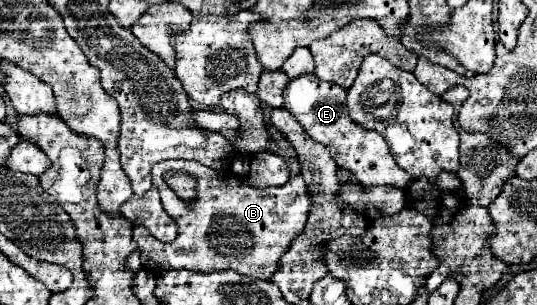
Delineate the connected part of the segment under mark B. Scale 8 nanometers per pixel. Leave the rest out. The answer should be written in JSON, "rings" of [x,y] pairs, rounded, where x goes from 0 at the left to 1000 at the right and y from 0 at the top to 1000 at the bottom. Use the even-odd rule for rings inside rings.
{"rings":[[[311,525],[285,544],[285,597],[307,597],[304,564],[318,551],[352,557],[367,584],[371,643],[363,675],[345,689],[341,721],[337,702],[318,702],[330,675],[311,682],[315,708],[330,728],[330,780],[315,800],[296,800],[296,787],[289,787],[266,741],[248,748],[266,879],[281,892],[307,892],[322,879],[400,892],[430,879],[453,905],[501,918],[501,905],[520,885],[520,852],[542,807],[546,780],[564,761],[579,689],[564,577],[557,570],[516,616],[471,616],[430,564],[400,564],[359,525]]]}

